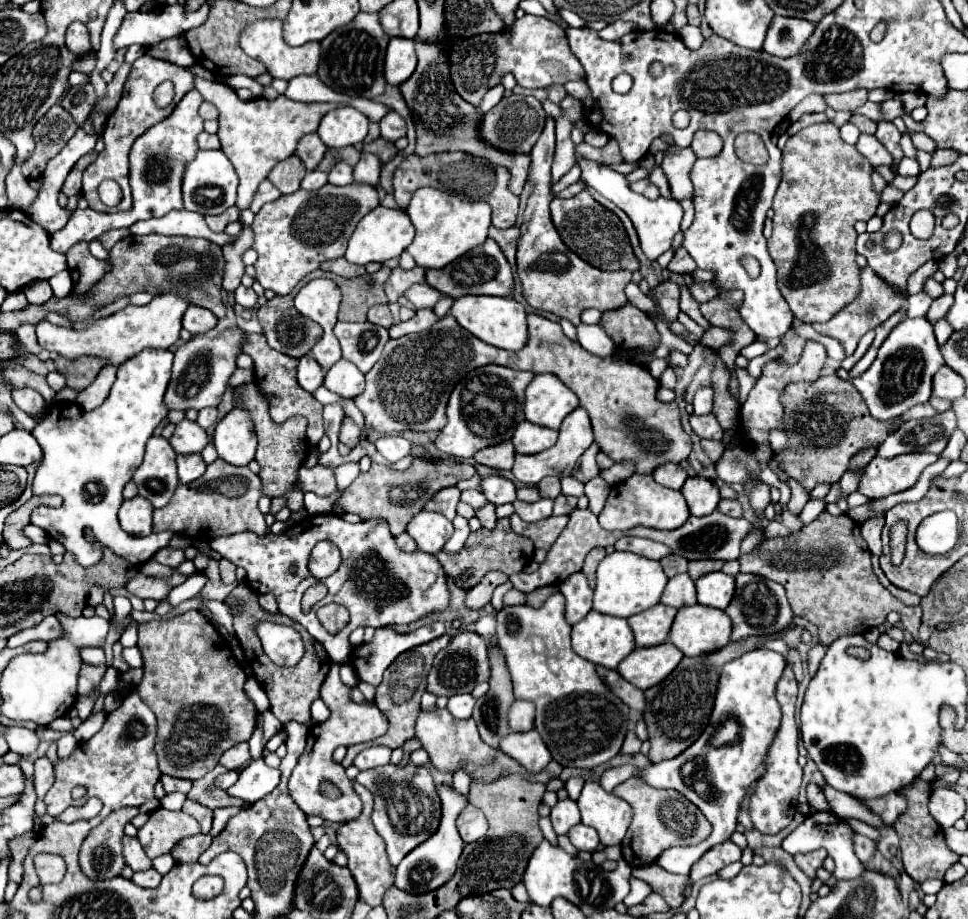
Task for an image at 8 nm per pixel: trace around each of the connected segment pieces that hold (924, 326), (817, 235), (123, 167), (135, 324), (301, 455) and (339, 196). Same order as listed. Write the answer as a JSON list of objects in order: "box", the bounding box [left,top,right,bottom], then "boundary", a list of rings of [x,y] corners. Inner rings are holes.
[{"box":[851,319,945,421],"boundary":[[[905,319],[883,341],[873,365],[851,383],[863,395],[869,413],[879,421],[887,421],[919,403],[927,403],[931,397],[931,379],[943,365],[945,361],[939,353],[933,325],[927,319]]]},{"box":[769,123,881,323],"boundary":[[[833,123],[811,125],[795,133],[783,149],[783,179],[773,201],[775,217],[773,235],[769,237],[769,255],[777,265],[779,291],[793,315],[803,323],[829,321],[859,295],[859,265],[855,263],[857,231],[853,225],[859,219],[871,219],[881,201],[881,193],[873,187],[871,173],[873,167],[867,159],[839,137],[839,129]]]},{"box":[83,55,195,213],"boundary":[[[141,55],[135,63],[133,63],[133,69],[125,81],[125,89],[123,89],[123,97],[121,97],[121,103],[119,107],[107,117],[107,123],[105,123],[105,133],[103,133],[103,141],[105,141],[105,147],[103,151],[99,153],[99,157],[83,171],[83,197],[87,199],[89,207],[93,211],[101,211],[101,213],[115,213],[115,211],[129,211],[131,209],[131,189],[129,189],[129,149],[133,145],[133,141],[147,129],[151,127],[153,123],[159,123],[161,119],[165,119],[167,115],[171,115],[173,111],[173,105],[177,105],[177,101],[193,89],[193,81],[195,81],[195,75],[189,67],[181,67],[181,65],[175,65],[171,61],[163,61],[163,59],[155,59],[151,55]],[[163,81],[171,81],[175,85],[175,97],[173,101],[167,105],[167,107],[157,107],[155,101],[153,101],[153,91],[157,89],[157,85],[161,85]],[[105,179],[113,179],[119,183],[121,187],[121,193],[123,193],[123,199],[117,207],[107,207],[101,203],[99,195],[97,195],[97,187],[101,181]]]},{"box":[37,295,189,365],"boundary":[[[155,295],[151,303],[143,307],[127,305],[125,309],[113,313],[111,317],[95,321],[85,331],[75,331],[75,329],[53,325],[49,321],[41,321],[37,325],[37,341],[43,349],[55,351],[67,359],[77,359],[81,355],[99,355],[105,357],[107,363],[121,365],[131,355],[137,355],[147,347],[169,349],[171,345],[175,345],[181,331],[181,319],[187,307],[189,303],[181,295]]]},{"box":[241,383,307,511],"boundary":[[[249,383],[243,387],[241,391],[241,399],[243,399],[243,409],[251,411],[253,419],[255,419],[255,433],[259,439],[257,445],[257,463],[261,465],[259,477],[263,481],[263,495],[267,497],[279,497],[279,495],[287,495],[287,507],[291,511],[301,511],[303,507],[303,491],[295,489],[295,479],[297,479],[297,469],[301,467],[303,459],[307,457],[307,439],[305,439],[305,427],[307,427],[307,419],[301,417],[291,417],[285,423],[273,423],[269,417],[269,409],[267,409],[267,399],[265,395],[259,391],[259,387],[255,383]]]},{"box":[251,183,379,295],"boundary":[[[327,183],[323,189],[313,193],[299,189],[263,205],[251,225],[255,233],[253,249],[259,253],[255,263],[257,281],[263,285],[263,289],[271,289],[277,295],[291,293],[293,287],[311,271],[319,269],[323,261],[337,259],[345,253],[347,241],[357,223],[377,205],[379,197],[375,187],[359,183],[345,187]]]}]

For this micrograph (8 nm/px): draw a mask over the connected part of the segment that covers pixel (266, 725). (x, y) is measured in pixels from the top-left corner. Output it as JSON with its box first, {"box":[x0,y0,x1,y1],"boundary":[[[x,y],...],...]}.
{"box":[262,711,283,748],"boundary":[[[266,711],[262,713],[263,717],[263,748],[267,741],[276,733],[283,729],[283,724],[271,713],[271,711]]]}

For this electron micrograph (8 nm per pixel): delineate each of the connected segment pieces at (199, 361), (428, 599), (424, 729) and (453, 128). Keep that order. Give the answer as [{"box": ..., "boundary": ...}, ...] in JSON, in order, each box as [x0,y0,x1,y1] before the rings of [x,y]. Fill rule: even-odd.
[{"box":[165,329,245,411],"boundary":[[[229,329],[215,339],[193,337],[185,345],[181,345],[175,351],[173,375],[171,375],[171,381],[165,391],[165,405],[169,409],[181,409],[181,411],[217,407],[223,397],[223,391],[227,387],[227,381],[237,367],[235,357],[241,353],[243,335],[245,333],[241,329]]]},{"box":[209,513,449,659],"boundary":[[[333,513],[307,515],[289,527],[283,535],[269,533],[265,537],[257,537],[255,533],[235,533],[213,539],[209,545],[223,559],[229,559],[247,571],[247,585],[255,593],[273,593],[279,611],[301,623],[325,647],[329,657],[335,659],[347,659],[351,655],[349,635],[357,627],[413,623],[425,615],[439,613],[449,607],[449,587],[439,559],[425,551],[401,551],[387,527],[387,521],[383,519],[369,519],[353,525]],[[321,539],[329,539],[341,549],[341,565],[333,575],[323,579],[329,593],[319,603],[315,603],[309,613],[303,613],[301,597],[311,585],[317,583],[317,579],[307,569],[309,553]],[[329,603],[347,607],[351,615],[349,623],[335,635],[329,633],[317,619],[317,609]]]},{"box":[415,707,563,783],"boundary":[[[433,707],[431,711],[421,711],[417,717],[417,731],[415,731],[417,739],[423,743],[423,749],[429,753],[431,763],[439,769],[439,771],[455,771],[459,765],[465,765],[465,769],[469,771],[471,779],[483,779],[483,781],[491,781],[497,779],[503,771],[519,771],[523,773],[529,781],[539,781],[539,783],[547,783],[555,777],[561,775],[563,767],[555,761],[551,761],[541,773],[537,775],[527,775],[525,769],[515,763],[511,757],[507,757],[503,751],[497,751],[493,747],[489,747],[487,743],[483,743],[475,721],[473,719],[465,719],[459,721],[455,717],[449,715],[447,709],[437,709]]]},{"box":[401,39,531,195],"boundary":[[[415,39],[415,51],[417,51],[417,69],[415,73],[401,85],[401,93],[407,101],[407,107],[413,115],[415,121],[415,131],[417,131],[417,145],[415,145],[415,155],[425,157],[431,153],[443,153],[443,151],[463,151],[463,153],[471,153],[477,157],[485,157],[489,163],[495,165],[503,165],[511,171],[511,181],[509,181],[509,189],[515,195],[521,195],[521,189],[527,181],[529,175],[529,165],[531,165],[531,157],[523,155],[523,153],[509,153],[509,151],[499,151],[497,147],[489,145],[483,137],[481,137],[481,119],[483,113],[477,111],[477,107],[473,107],[471,103],[463,101],[449,77],[449,63],[447,63],[447,55],[443,51],[443,47],[439,45],[429,45],[429,43],[421,43],[419,39]]]}]

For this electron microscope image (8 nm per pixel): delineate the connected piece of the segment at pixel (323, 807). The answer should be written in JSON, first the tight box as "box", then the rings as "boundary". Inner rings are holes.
{"box":[289,663,387,823],"boundary":[[[339,663],[331,665],[329,675],[321,687],[321,699],[331,709],[331,715],[327,721],[311,725],[307,747],[301,753],[301,757],[293,769],[293,775],[289,779],[291,797],[305,811],[305,815],[321,815],[329,823],[333,823],[333,821],[347,823],[347,821],[357,819],[357,815],[361,813],[361,799],[353,789],[353,781],[345,775],[345,769],[333,761],[333,751],[341,745],[355,745],[355,743],[363,743],[363,741],[373,741],[375,737],[381,737],[387,733],[387,717],[375,707],[375,703],[361,703],[359,705],[359,703],[351,701],[353,687],[349,687],[341,681],[339,667],[341,667]],[[323,779],[329,779],[339,787],[339,791],[341,791],[339,799],[327,799],[321,795],[319,783]]]}

